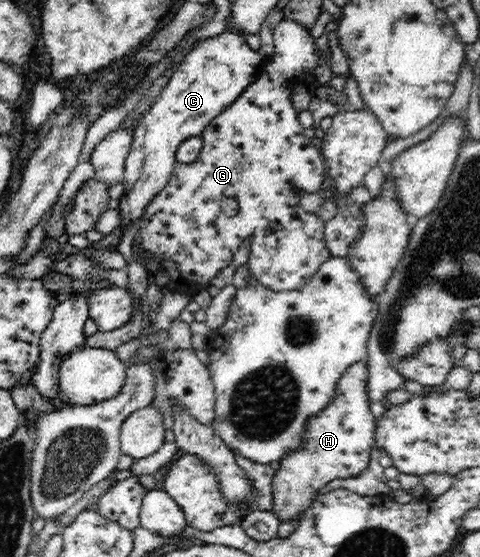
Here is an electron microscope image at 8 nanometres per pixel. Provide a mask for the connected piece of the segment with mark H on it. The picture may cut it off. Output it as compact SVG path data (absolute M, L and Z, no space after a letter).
M365 362L354 364L340 378L337 396L328 409L322 410L308 420L304 434L304 450L288 454L289 458L277 466L274 478L274 511L280 520L290 518L306 510L316 490L330 480L358 476L368 468L370 446L374 442L374 423L370 412L370 401L366 395L368 369Z

